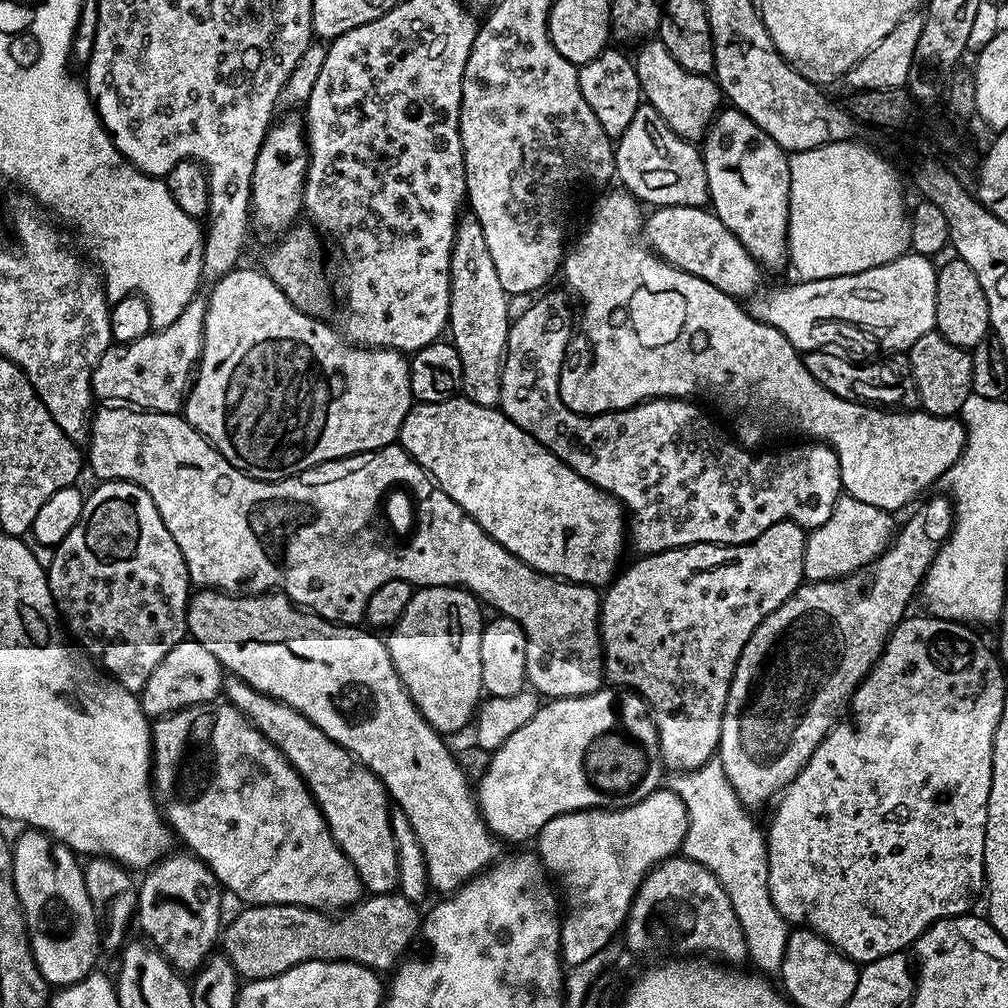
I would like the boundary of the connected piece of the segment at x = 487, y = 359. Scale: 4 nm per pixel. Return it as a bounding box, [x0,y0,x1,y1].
[448,210,510,407]

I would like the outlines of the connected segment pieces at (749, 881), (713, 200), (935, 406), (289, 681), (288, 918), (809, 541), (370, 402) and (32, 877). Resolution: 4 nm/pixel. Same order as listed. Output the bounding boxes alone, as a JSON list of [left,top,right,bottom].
[[670,758,790,974],[702,106,790,268],[906,330,972,417],[187,590,497,894],[223,894,422,981],[804,494,894,581],[184,267,414,480],[11,830,102,986]]

